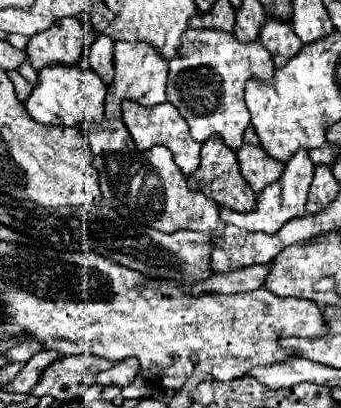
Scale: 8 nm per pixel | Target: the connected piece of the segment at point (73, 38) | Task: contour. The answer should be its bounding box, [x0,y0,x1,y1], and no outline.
[25,17,87,69]

